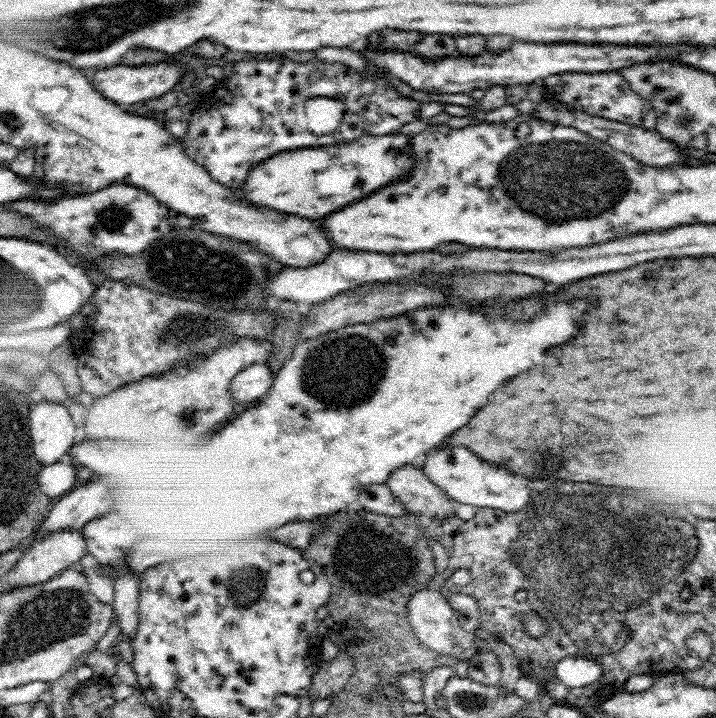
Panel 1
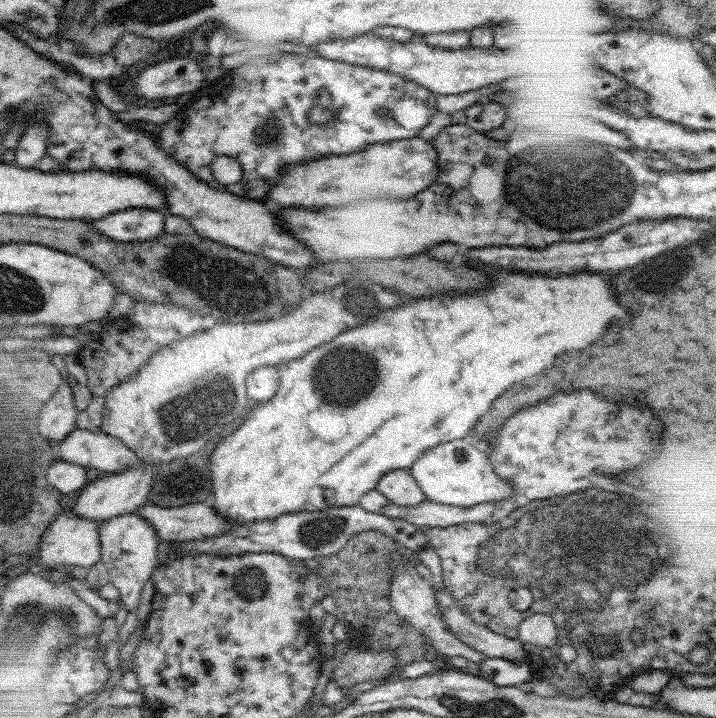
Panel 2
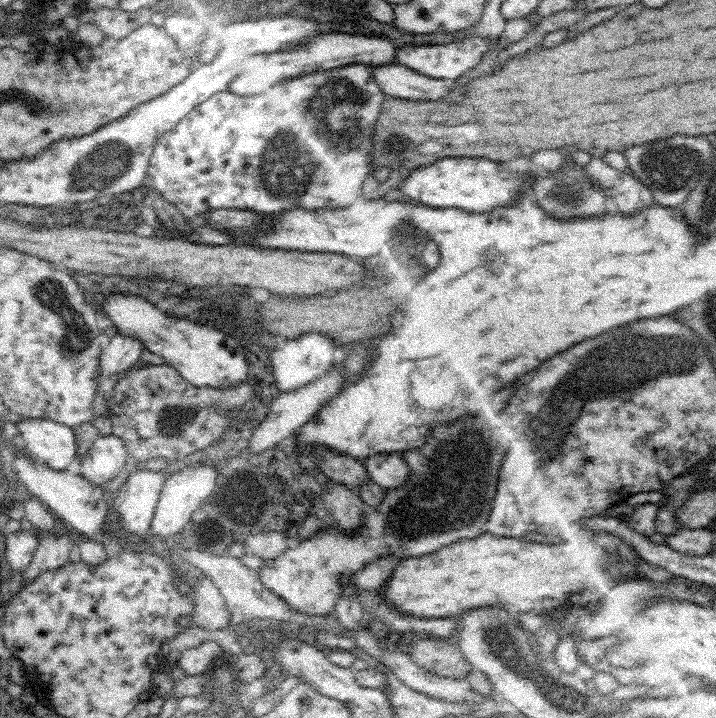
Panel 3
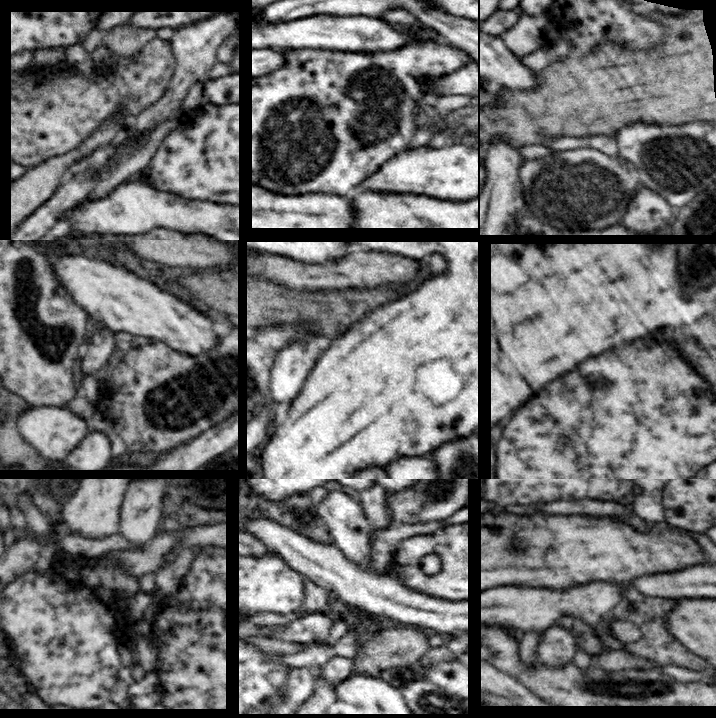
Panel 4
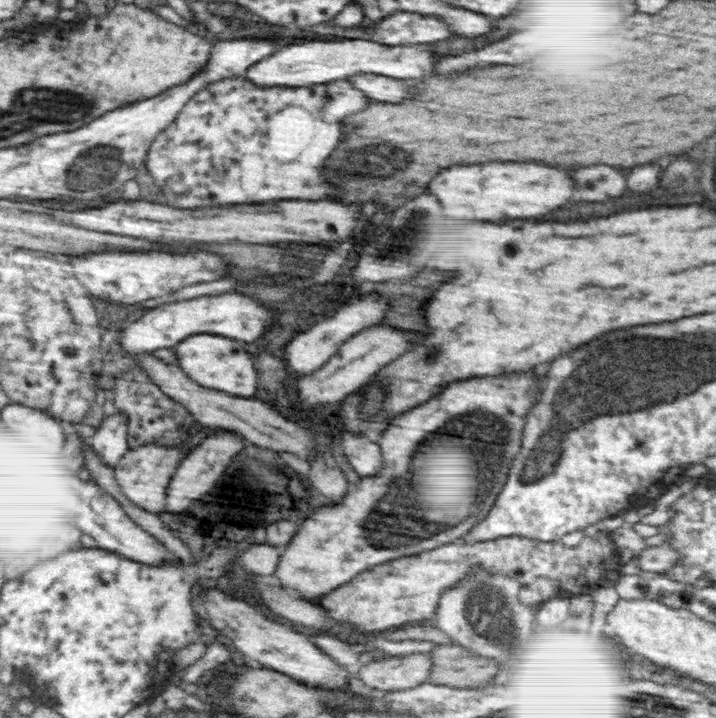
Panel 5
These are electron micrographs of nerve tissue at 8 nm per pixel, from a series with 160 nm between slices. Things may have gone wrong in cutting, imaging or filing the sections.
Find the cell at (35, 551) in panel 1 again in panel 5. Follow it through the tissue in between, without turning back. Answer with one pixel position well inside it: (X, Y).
(144, 476)

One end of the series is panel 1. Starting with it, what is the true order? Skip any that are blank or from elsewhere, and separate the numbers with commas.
1, 2, 4, 3, 5

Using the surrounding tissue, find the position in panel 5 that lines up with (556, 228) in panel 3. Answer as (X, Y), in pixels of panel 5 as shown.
(561, 234)

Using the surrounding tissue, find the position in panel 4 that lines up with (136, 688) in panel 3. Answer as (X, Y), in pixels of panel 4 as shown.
(118, 672)

